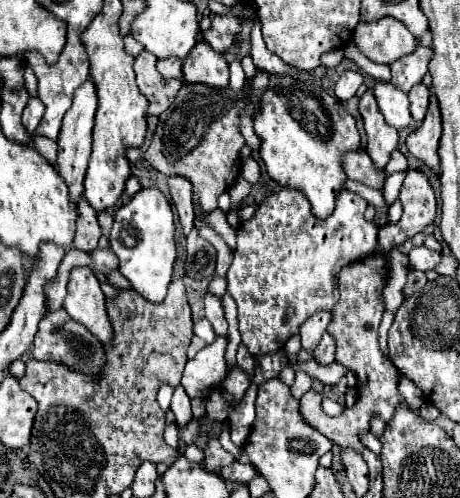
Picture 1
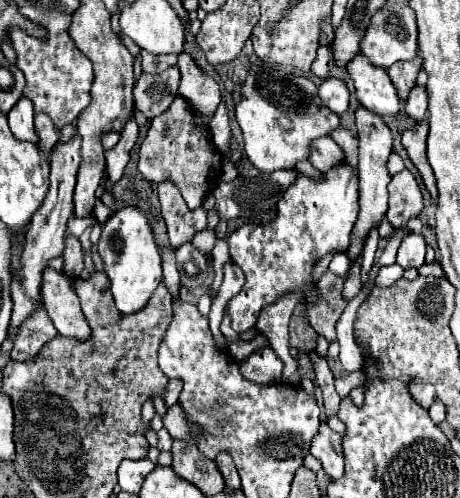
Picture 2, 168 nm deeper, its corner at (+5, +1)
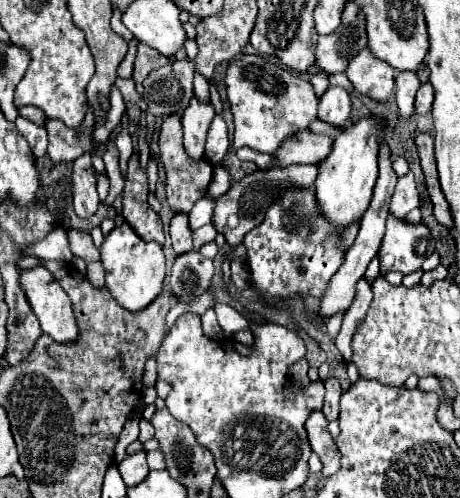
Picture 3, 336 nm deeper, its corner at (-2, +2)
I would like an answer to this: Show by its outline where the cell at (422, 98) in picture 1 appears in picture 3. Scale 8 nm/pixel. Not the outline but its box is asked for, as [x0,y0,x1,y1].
[416,83,434,115]

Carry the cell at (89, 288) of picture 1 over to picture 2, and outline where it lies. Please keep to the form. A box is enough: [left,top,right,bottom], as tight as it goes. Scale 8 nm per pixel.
[41,268,91,342]

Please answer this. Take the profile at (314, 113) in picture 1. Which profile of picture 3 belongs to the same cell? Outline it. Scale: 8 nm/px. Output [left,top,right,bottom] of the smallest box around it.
[224,53,318,153]

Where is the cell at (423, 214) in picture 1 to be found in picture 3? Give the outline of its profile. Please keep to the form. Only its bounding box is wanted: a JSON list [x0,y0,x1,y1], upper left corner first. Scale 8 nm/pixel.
[390,173,420,219]

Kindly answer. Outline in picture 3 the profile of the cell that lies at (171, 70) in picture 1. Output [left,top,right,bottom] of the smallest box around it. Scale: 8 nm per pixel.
[132,43,172,83]

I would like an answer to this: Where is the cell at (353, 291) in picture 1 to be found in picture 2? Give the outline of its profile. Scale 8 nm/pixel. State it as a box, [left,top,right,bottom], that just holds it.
[303,272,347,342]

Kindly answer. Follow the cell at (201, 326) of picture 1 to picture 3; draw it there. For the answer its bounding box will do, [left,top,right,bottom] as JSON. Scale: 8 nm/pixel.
[122,155,164,245]

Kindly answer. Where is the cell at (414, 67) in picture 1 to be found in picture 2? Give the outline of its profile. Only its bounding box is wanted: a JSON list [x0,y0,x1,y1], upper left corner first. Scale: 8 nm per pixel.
[387,60,421,102]

